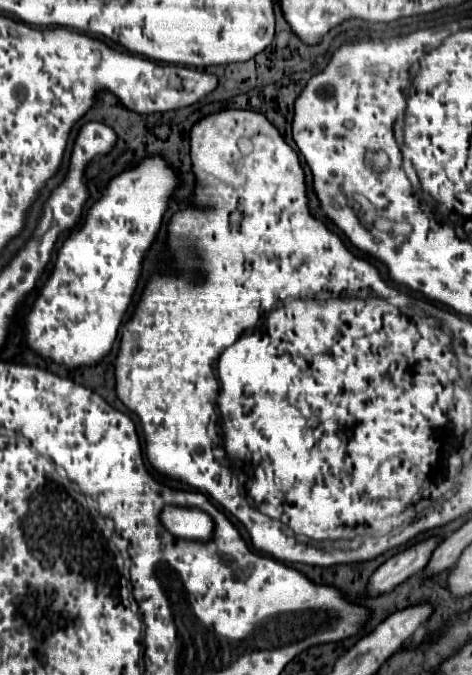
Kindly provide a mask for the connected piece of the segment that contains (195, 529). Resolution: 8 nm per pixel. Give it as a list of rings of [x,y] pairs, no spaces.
[[[167,506],[161,514],[163,526],[177,538],[187,540],[207,540],[213,534],[211,516],[195,508],[177,508]]]

